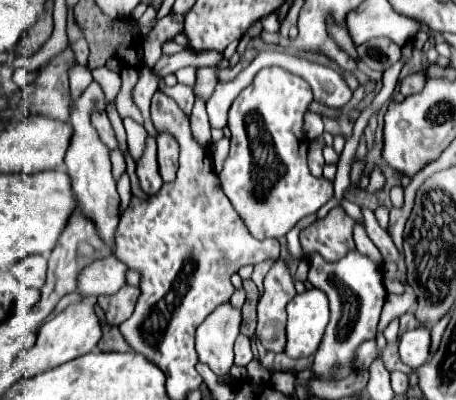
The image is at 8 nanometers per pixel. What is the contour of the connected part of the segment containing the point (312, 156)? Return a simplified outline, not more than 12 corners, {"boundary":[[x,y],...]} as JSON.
{"boundary":[[323,141],[309,147],[309,171],[321,175],[325,165],[321,147]]}

